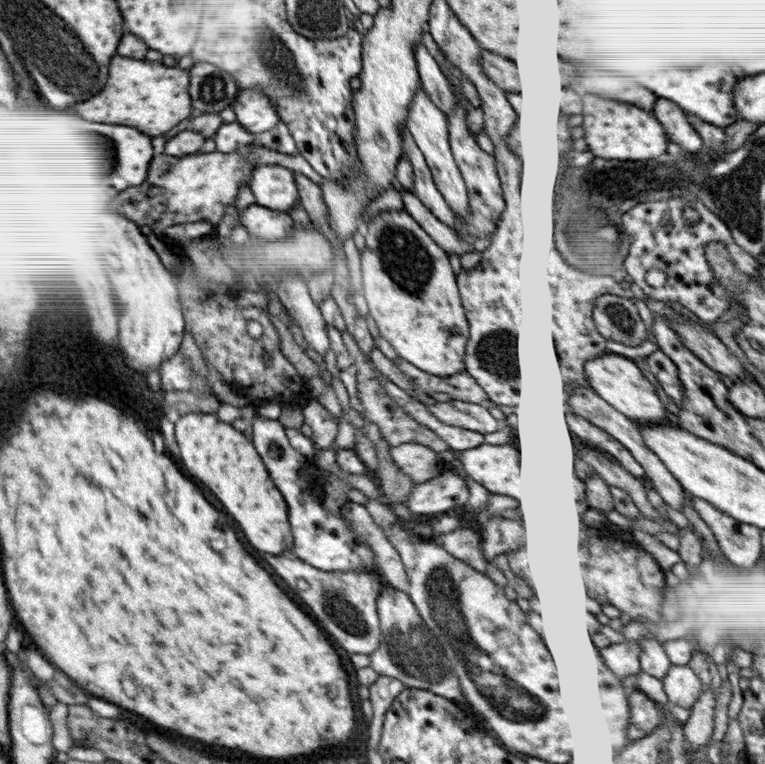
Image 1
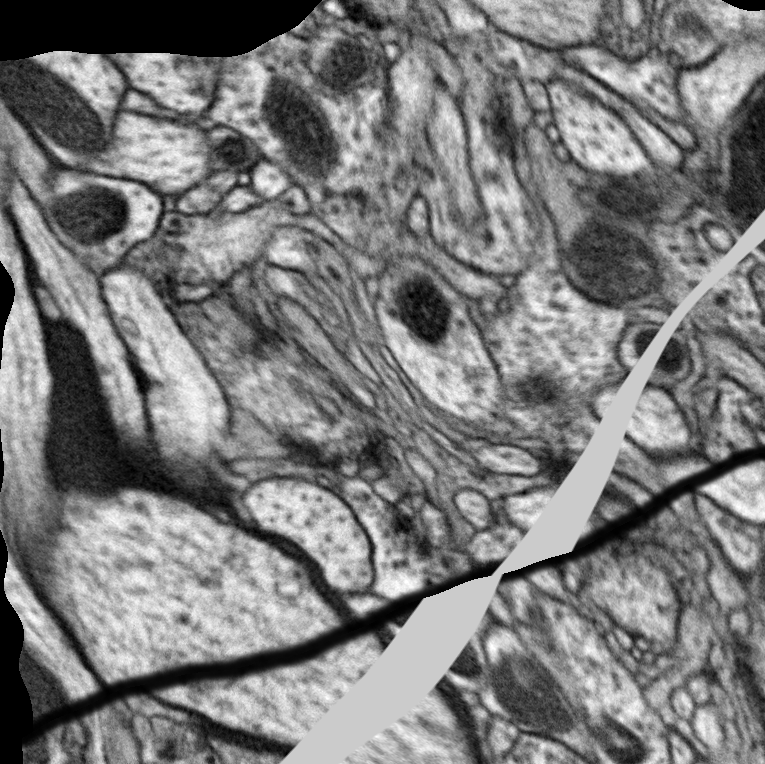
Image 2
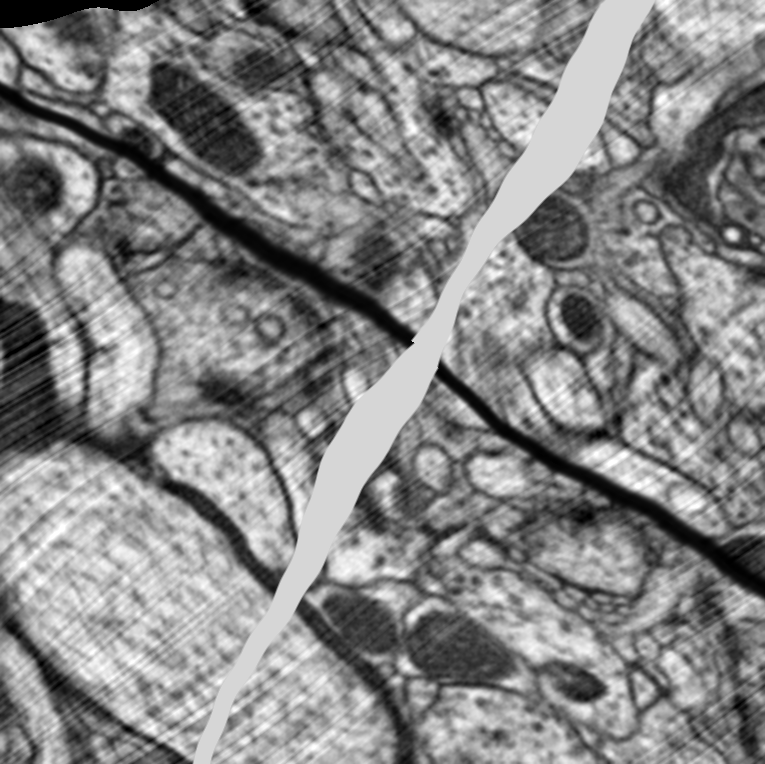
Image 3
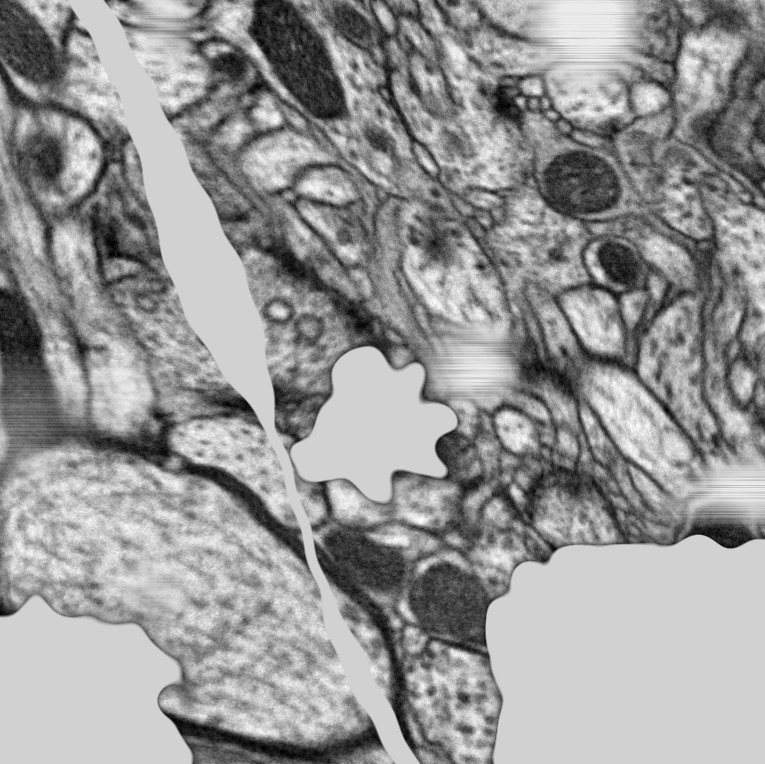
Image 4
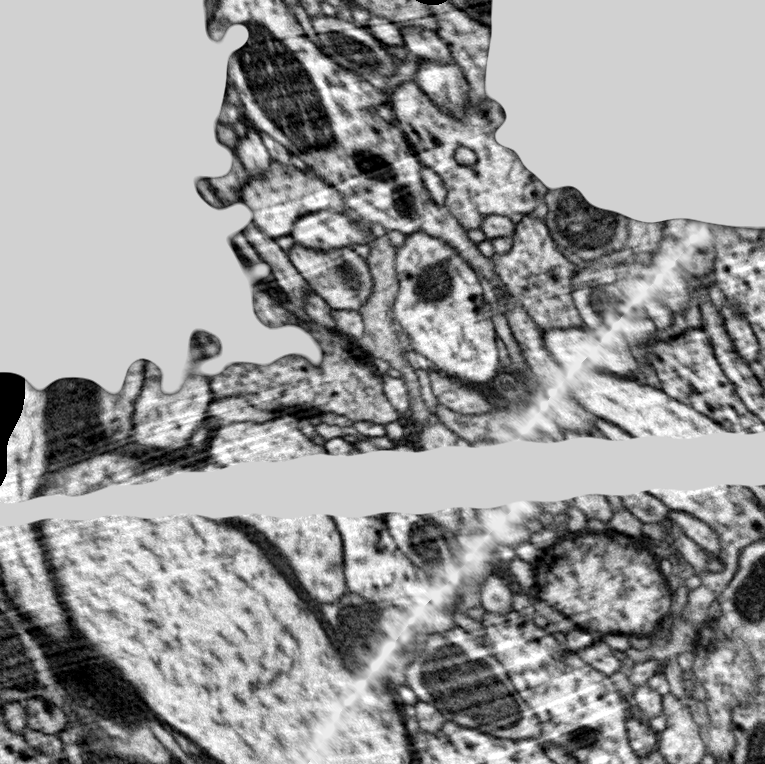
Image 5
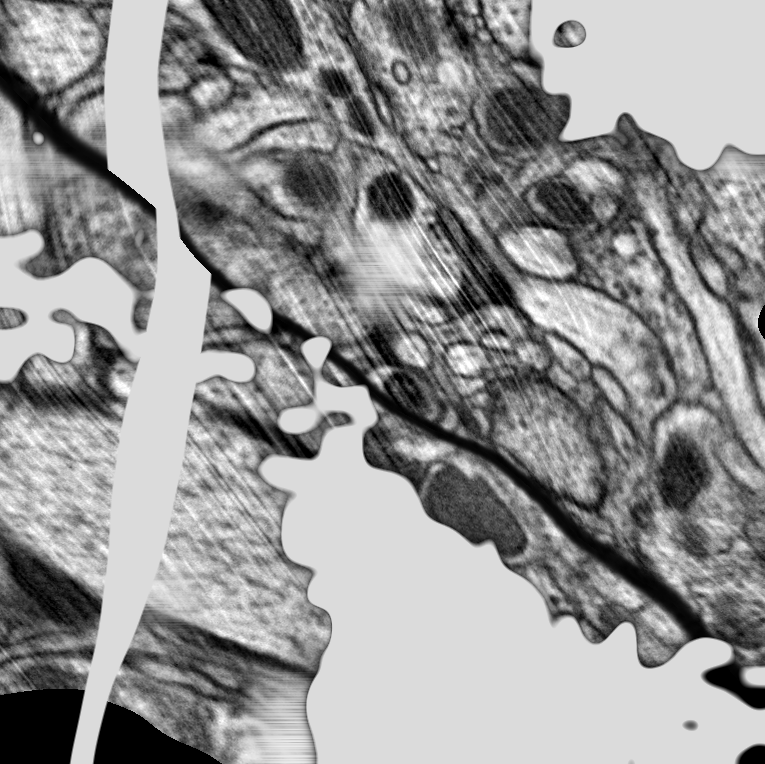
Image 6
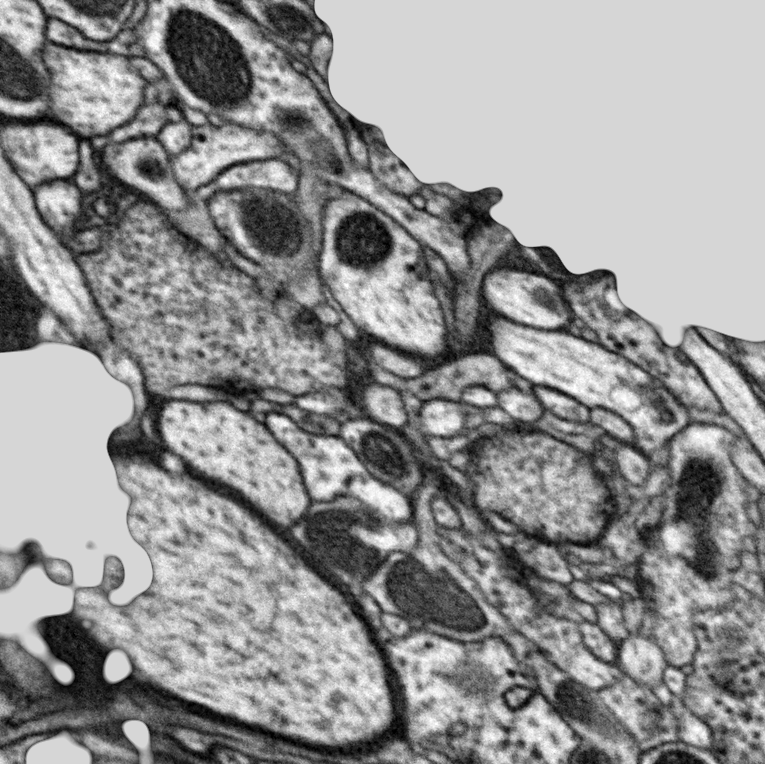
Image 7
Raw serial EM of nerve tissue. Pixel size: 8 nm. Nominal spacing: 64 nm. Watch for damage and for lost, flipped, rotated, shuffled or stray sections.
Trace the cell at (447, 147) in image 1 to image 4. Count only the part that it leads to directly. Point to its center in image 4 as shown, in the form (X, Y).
(429, 80)

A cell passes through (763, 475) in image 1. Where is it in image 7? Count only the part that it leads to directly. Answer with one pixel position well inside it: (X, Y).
(581, 370)

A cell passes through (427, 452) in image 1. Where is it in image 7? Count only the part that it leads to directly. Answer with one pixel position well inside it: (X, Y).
(384, 405)

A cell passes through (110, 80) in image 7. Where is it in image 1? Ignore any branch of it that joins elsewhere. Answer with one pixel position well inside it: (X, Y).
(137, 95)

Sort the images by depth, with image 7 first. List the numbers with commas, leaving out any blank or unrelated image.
7, 6, 5, 4, 3, 2, 1

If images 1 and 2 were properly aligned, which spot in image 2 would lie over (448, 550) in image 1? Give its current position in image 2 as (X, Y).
(535, 583)

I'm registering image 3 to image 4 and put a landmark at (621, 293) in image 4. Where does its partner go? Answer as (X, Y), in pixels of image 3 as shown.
(586, 354)

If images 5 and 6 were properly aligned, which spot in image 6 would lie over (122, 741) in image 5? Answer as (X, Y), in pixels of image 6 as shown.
(72, 635)

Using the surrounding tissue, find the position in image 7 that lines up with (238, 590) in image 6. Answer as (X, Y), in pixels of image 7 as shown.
(205, 651)

